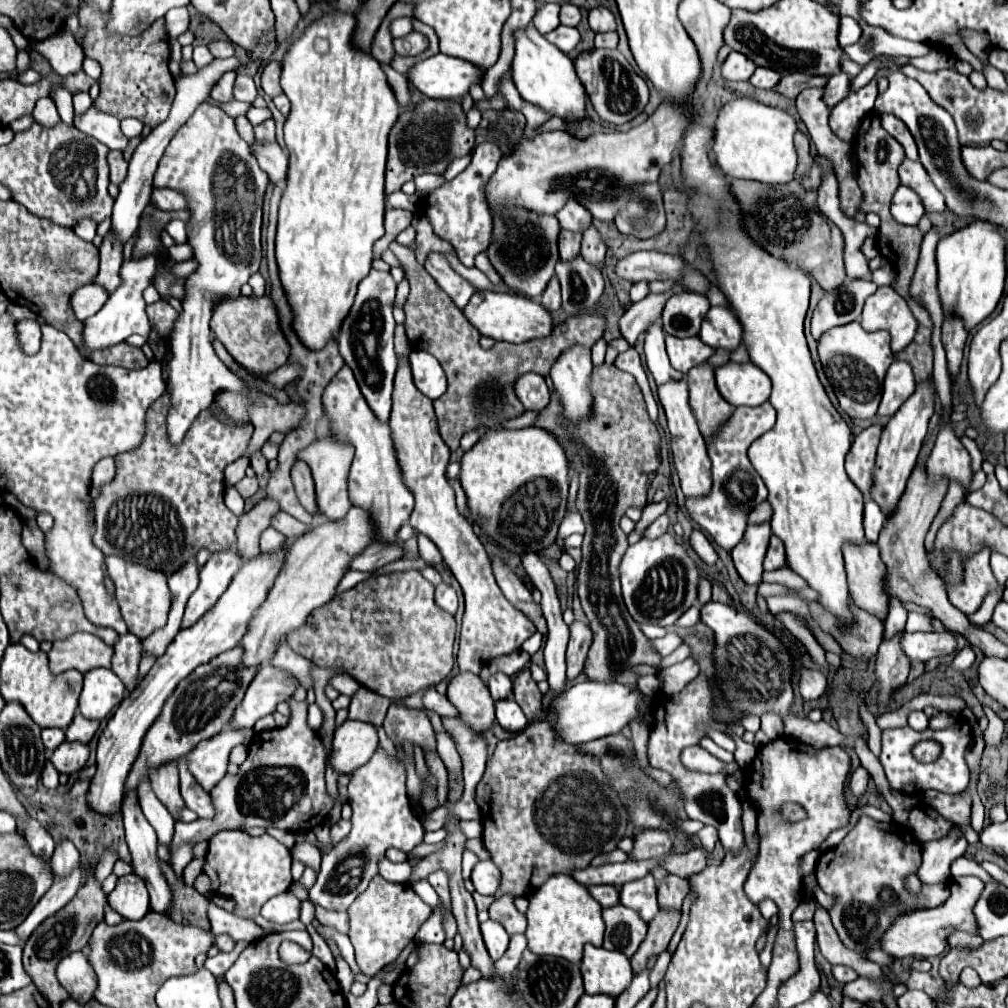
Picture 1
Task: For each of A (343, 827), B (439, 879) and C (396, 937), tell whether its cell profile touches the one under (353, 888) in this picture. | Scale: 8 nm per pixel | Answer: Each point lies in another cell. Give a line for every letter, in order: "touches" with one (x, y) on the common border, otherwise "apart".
A: touches (345, 836)
B: apart
C: touches (362, 891)

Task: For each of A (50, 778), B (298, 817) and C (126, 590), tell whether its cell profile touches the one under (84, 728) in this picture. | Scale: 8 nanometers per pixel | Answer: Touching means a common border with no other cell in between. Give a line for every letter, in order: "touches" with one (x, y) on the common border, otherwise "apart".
A: apart
B: apart
C: apart

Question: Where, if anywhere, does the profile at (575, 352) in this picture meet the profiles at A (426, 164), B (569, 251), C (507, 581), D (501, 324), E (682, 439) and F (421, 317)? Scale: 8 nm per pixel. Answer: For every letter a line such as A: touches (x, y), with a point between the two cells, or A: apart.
A: apart
B: apart
C: apart
D: apart
E: apart
F: touches (566, 348)

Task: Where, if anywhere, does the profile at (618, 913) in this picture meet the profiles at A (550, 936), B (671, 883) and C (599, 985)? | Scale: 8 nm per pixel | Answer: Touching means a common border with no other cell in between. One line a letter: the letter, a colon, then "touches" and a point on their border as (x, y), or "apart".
A: touches (604, 924)
B: apart
C: touches (616, 950)

